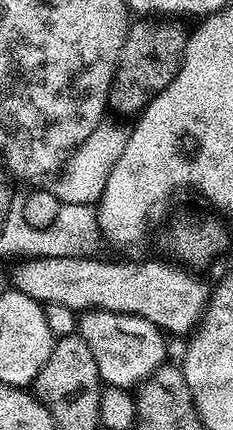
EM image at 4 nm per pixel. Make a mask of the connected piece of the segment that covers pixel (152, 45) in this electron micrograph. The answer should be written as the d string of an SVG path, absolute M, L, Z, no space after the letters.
M170 22L133 23L126 34L126 42L122 42L122 50L118 54L116 69L112 75L112 85L108 91L108 106L120 116L135 117L144 111L144 107L153 100L178 74L180 63L184 57L186 32L174 28Z

